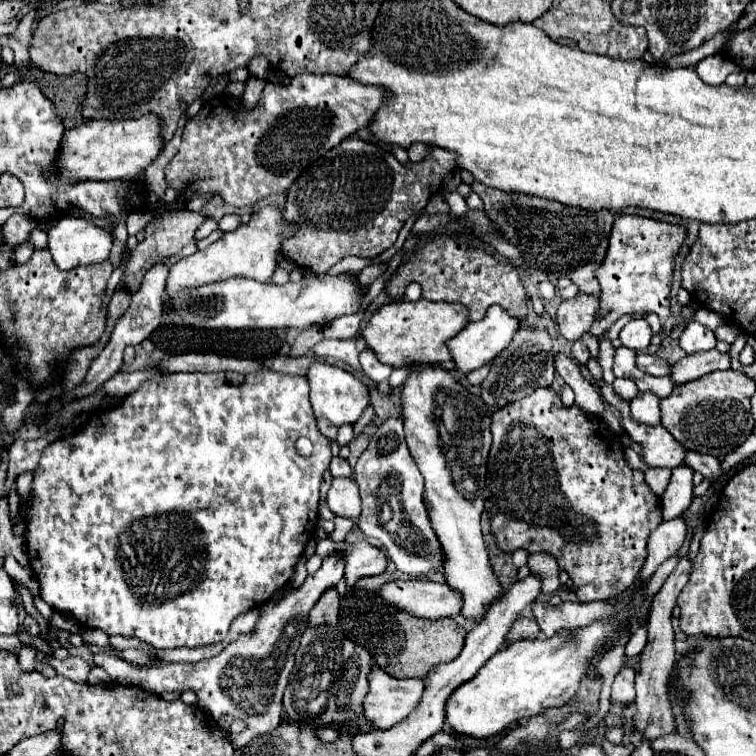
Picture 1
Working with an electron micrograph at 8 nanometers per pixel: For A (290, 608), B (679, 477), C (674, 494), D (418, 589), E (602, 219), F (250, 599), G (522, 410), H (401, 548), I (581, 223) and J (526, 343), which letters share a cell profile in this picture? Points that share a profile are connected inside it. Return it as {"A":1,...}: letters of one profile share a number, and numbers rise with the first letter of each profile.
{"A":1,"B":2,"C":2,"D":3,"E":4,"F":5,"G":6,"H":7,"I":4,"J":8}

